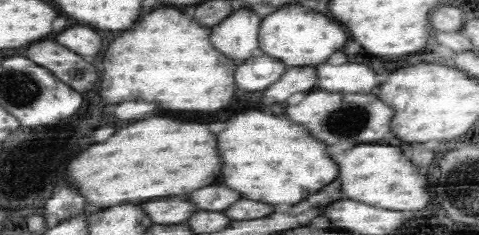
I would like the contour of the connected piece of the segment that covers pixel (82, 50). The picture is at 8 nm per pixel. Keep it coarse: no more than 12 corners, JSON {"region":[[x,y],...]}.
{"region":[[69,27],[59,33],[59,43],[95,59],[101,35],[91,27]]}

